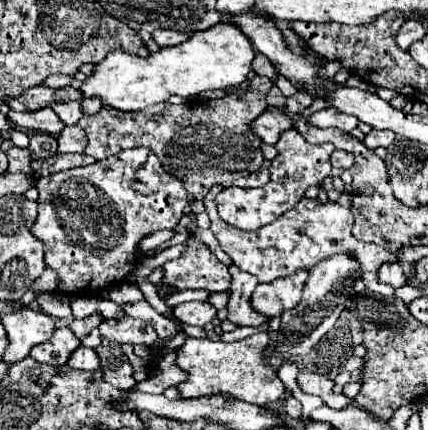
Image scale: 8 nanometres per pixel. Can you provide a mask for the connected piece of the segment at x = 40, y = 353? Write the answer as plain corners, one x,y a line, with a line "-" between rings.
60,327
54,331
48,343
34,347
34,351
30,351
30,357
36,359
38,363
48,363
58,367
58,365
66,365
68,357
74,353
78,345
80,341
74,339
74,335
70,335
70,329

